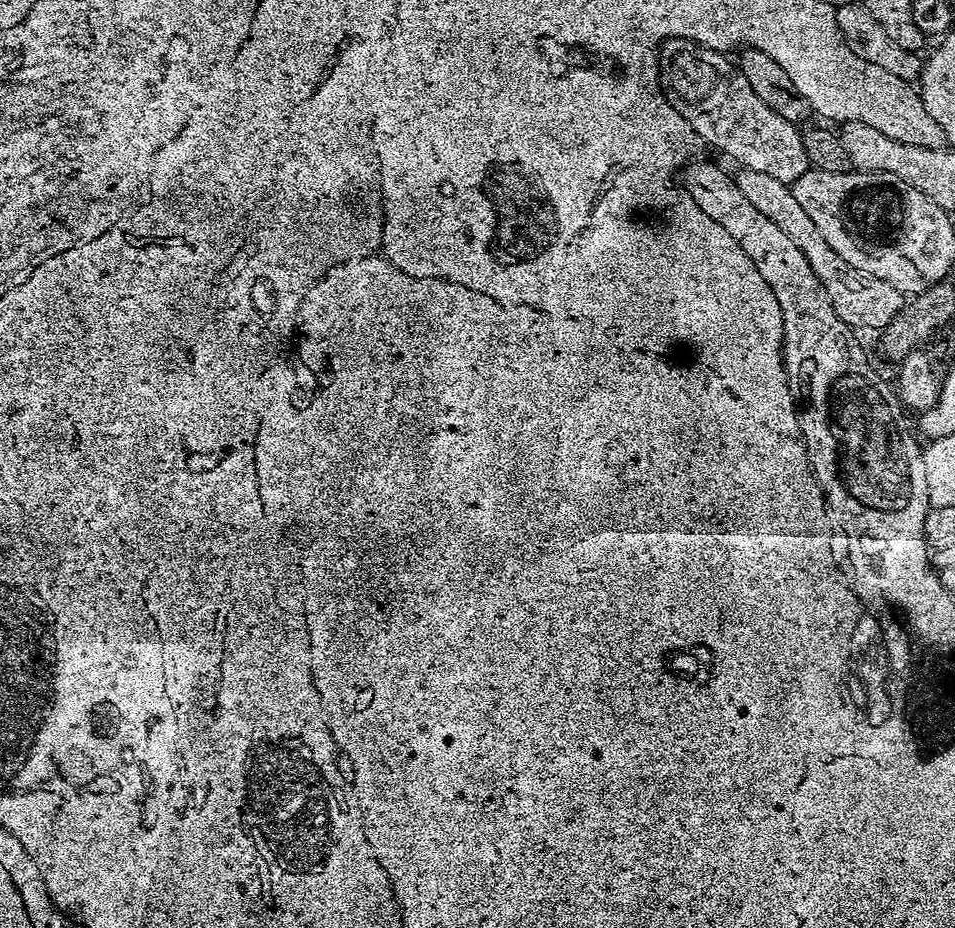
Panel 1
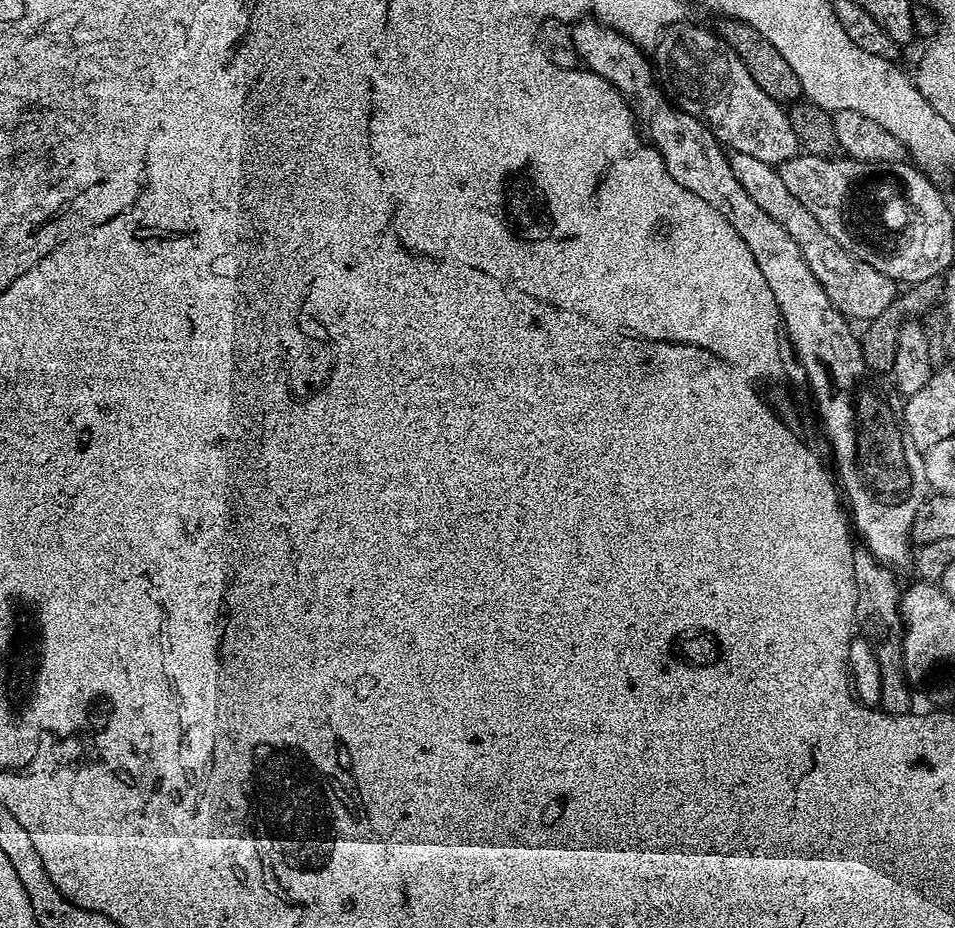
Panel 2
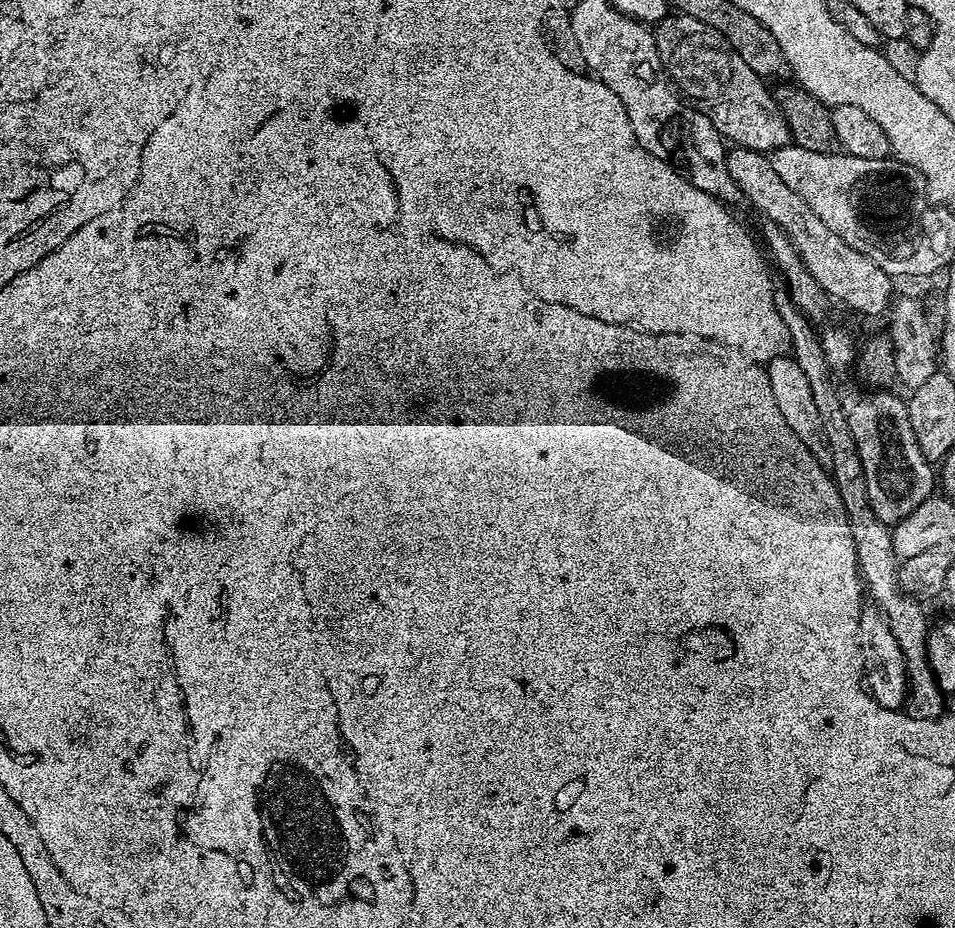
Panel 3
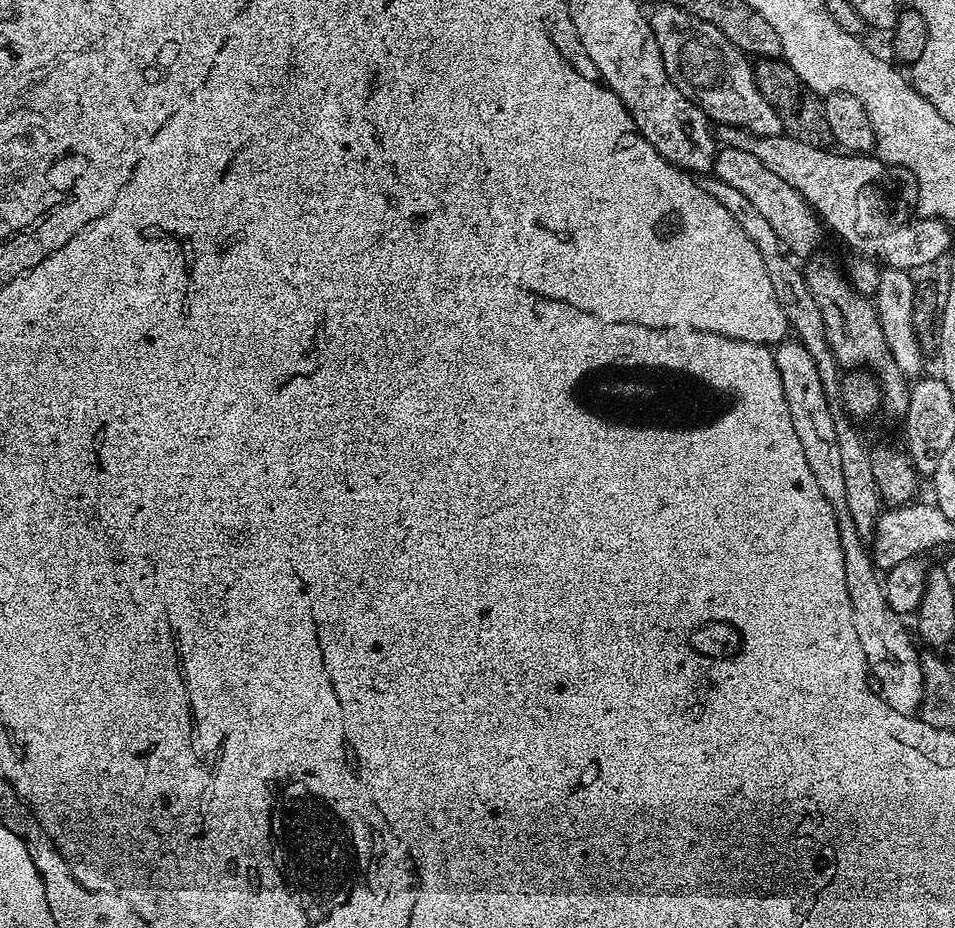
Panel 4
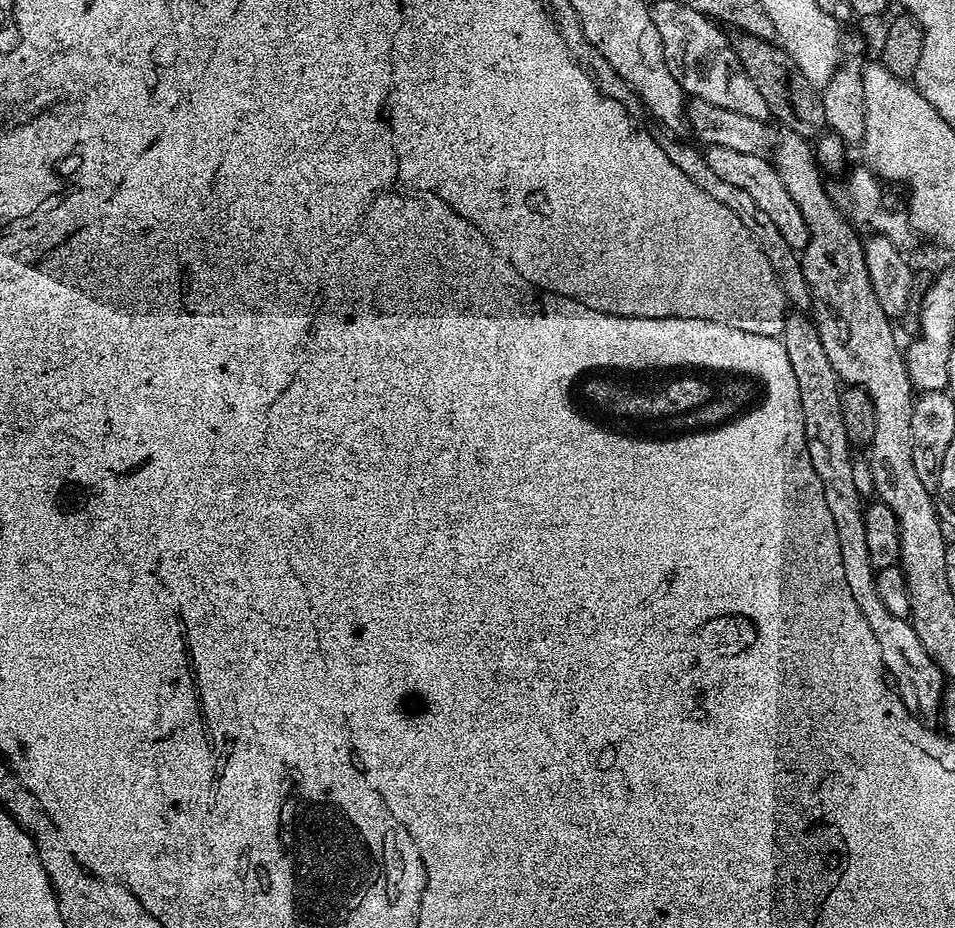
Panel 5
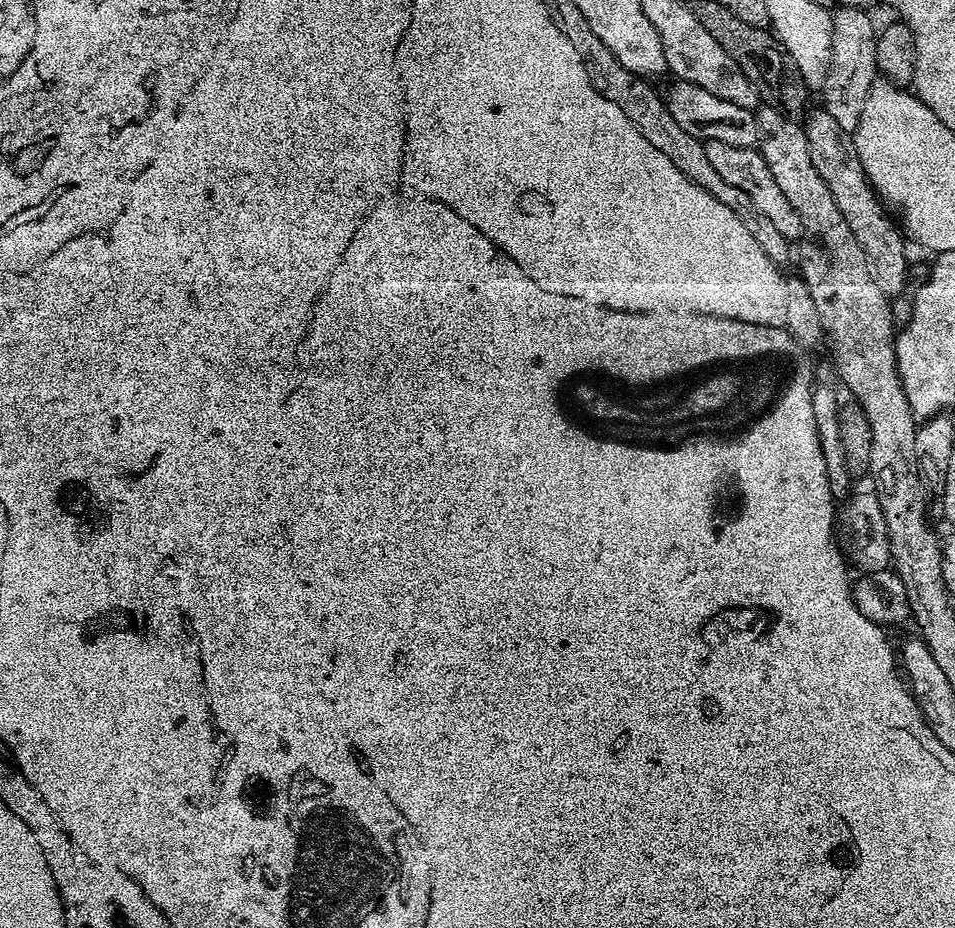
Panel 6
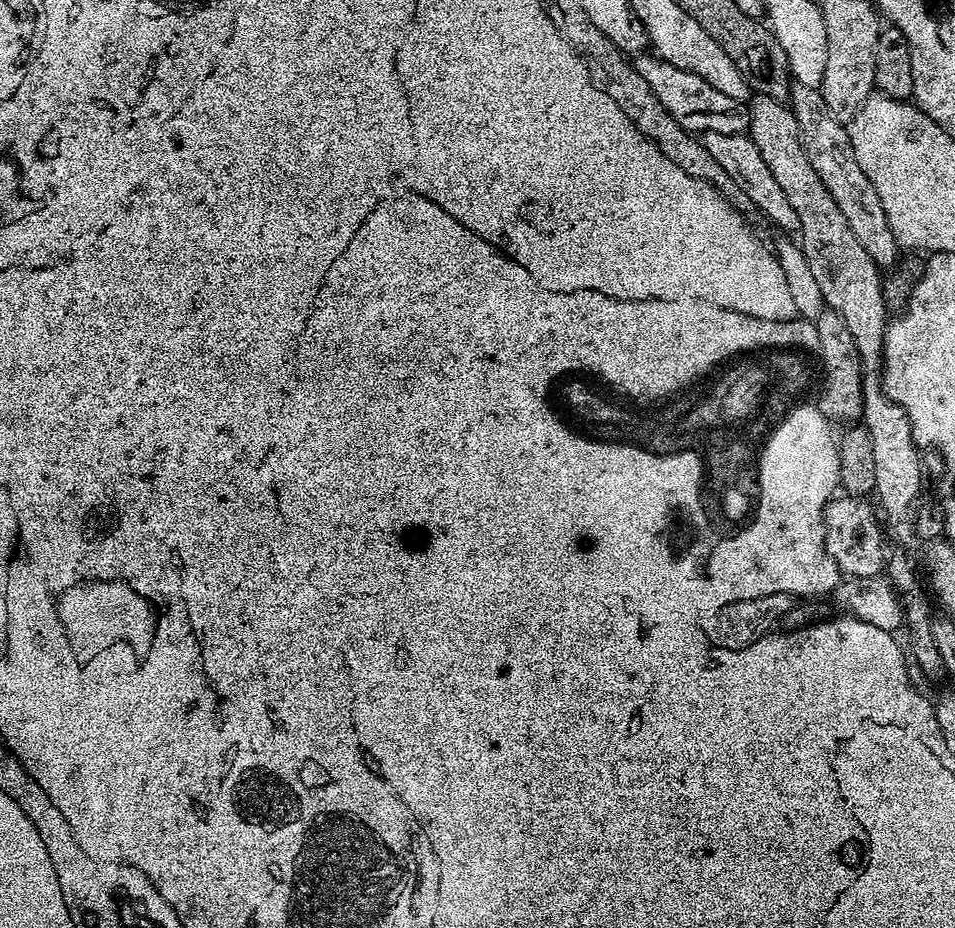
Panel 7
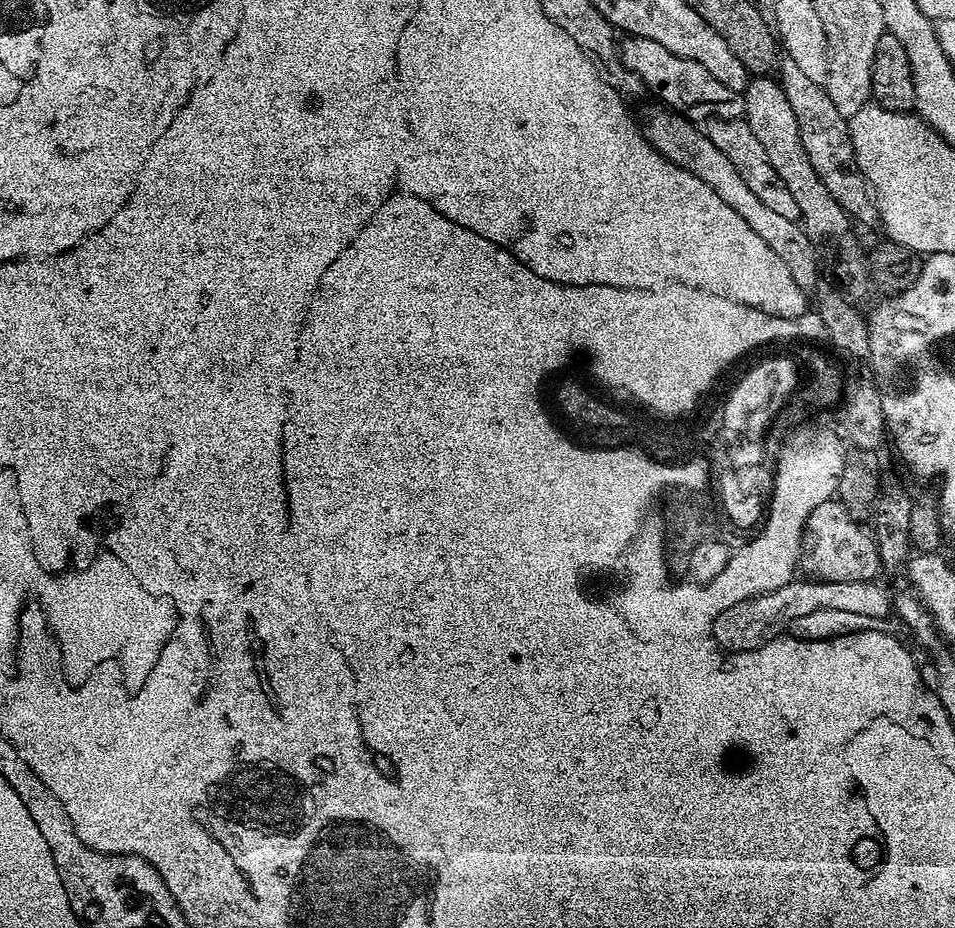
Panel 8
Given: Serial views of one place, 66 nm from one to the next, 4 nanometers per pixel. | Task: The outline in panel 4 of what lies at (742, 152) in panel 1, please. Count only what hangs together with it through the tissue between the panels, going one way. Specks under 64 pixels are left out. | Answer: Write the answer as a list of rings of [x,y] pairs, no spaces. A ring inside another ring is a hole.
[[[660,2],[656,9],[651,9],[650,19],[658,50],[662,50],[666,74],[670,74],[674,86],[682,90],[686,99],[694,101],[708,114],[709,121],[717,122],[719,125],[729,124],[731,128],[740,128],[754,136],[779,136],[784,132],[782,118],[774,114],[774,106],[770,106],[770,102],[762,98],[762,90],[758,90],[756,73],[749,57],[737,50],[728,41],[726,34],[718,30],[718,26],[710,26],[710,22],[702,22],[702,18],[694,18],[694,14],[686,14],[686,10],[670,6],[666,2]]]

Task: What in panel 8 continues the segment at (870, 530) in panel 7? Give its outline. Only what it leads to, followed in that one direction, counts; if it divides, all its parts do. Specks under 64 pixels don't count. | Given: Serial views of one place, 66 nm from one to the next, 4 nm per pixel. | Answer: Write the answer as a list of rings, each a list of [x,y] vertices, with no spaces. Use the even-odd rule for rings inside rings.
[[[836,498],[822,502],[810,510],[800,543],[799,571],[814,580],[830,582],[866,582],[881,575],[878,545],[873,533],[847,513]]]

